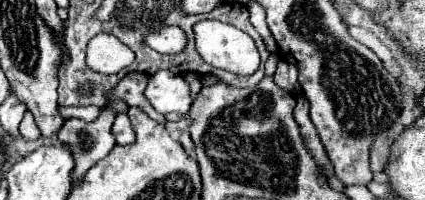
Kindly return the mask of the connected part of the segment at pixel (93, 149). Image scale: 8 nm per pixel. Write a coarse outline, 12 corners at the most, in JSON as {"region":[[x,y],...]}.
{"region":[[114,112],[64,122],[58,142],[74,154],[72,182],[110,154]]}

